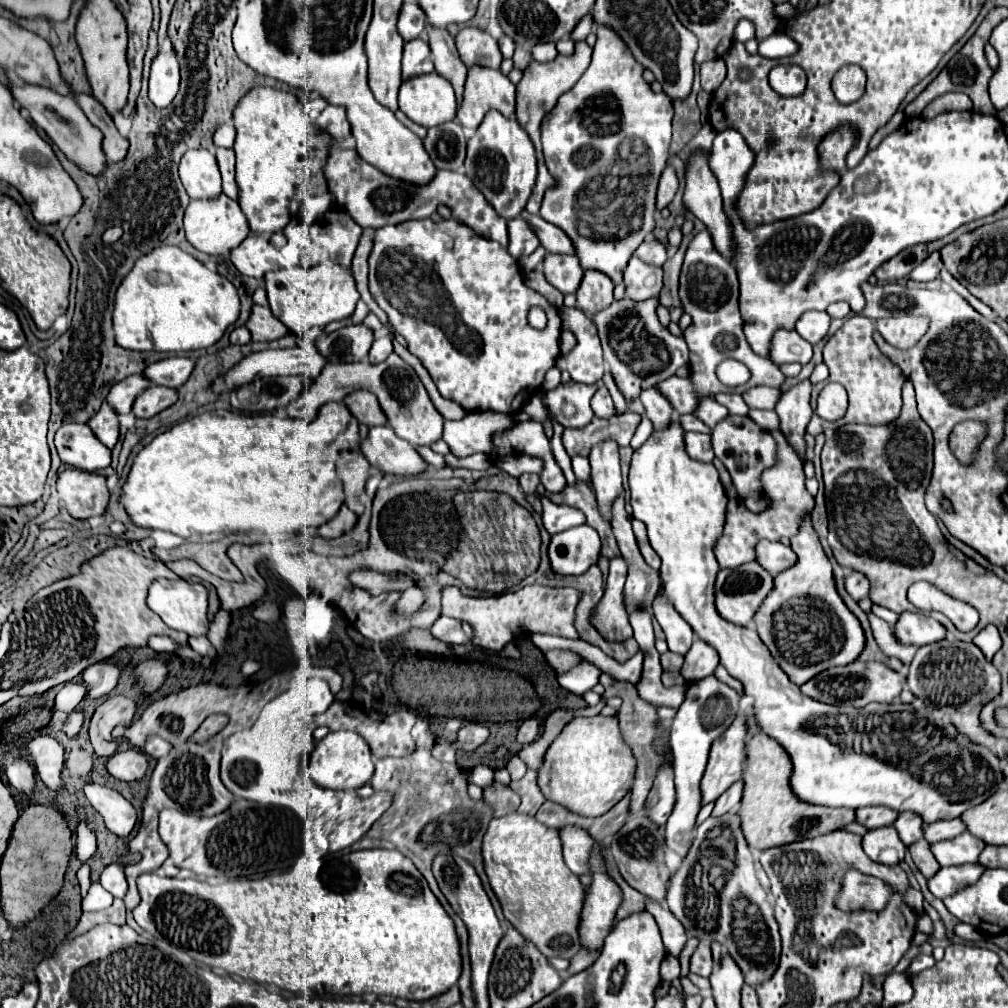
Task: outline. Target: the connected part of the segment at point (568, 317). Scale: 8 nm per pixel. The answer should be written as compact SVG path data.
M562 308L560 310L564 330L570 330L576 336L576 346L558 358L556 368L560 372L570 372L576 382L598 382L604 374L602 348L598 340L598 330L594 328L594 320L590 320L578 308Z

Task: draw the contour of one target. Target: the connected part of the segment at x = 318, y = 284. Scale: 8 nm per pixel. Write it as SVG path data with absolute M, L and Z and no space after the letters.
M286 238L286 244L282 248L278 248L280 252L280 268L278 270L270 270L268 274L264 274L264 278L260 278L264 283L272 314L294 334L304 334L314 326L328 326L330 322L336 320L344 320L348 316L352 316L356 302L360 300L360 294L356 290L354 284L354 276L350 272L350 268L344 268L340 264L334 264L329 257L324 257L324 249L312 241L310 246L306 246L304 250L300 250L296 244L290 244L290 240Z

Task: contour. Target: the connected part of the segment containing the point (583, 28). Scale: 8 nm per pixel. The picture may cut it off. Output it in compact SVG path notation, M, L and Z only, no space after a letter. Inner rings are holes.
M586 14L578 24L576 24L576 28L574 28L574 32L572 32L572 40L574 42L578 42L578 40L584 40L586 36L588 36L588 32L590 32L590 28L592 28L592 16L590 14Z

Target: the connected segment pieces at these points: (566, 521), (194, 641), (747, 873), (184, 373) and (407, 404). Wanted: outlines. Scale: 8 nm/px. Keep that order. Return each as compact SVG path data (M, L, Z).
M546 498L542 500L542 504L544 504L544 512L542 512L544 526L546 526L546 530L550 534L556 534L556 532L562 532L562 530L580 526L580 524L586 522L586 516L578 508L558 506L558 504L552 504Z
M205 636L188 637L188 644L198 653L208 656L214 653L214 648Z
M736 812L722 818L708 818L696 828L688 858L670 876L666 902L688 932L700 940L716 940L730 952L748 986L758 986L774 976L780 960L778 922L766 890L756 878L754 860L740 834L740 818Z
M166 358L166 360L150 364L150 368L146 368L144 376L152 384L178 388L186 382L192 368L194 368L194 360L190 360L190 358Z
M394 352L380 364L326 364L326 368L322 368L322 376L314 378L314 384L310 384L306 392L302 392L302 396L298 398L298 406L288 406L286 412L290 418L302 418L310 422L316 418L316 412L322 404L340 402L352 390L368 390L378 398L380 408L384 410L388 420L386 424L398 438L414 446L432 446L434 442L442 440L444 416L434 408L414 368Z

